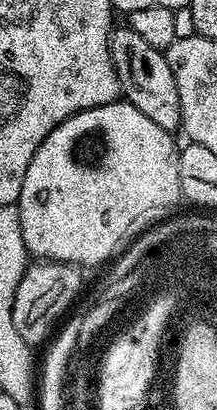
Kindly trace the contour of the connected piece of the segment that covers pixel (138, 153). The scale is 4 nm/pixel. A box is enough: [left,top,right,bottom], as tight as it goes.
[17,100,183,268]

